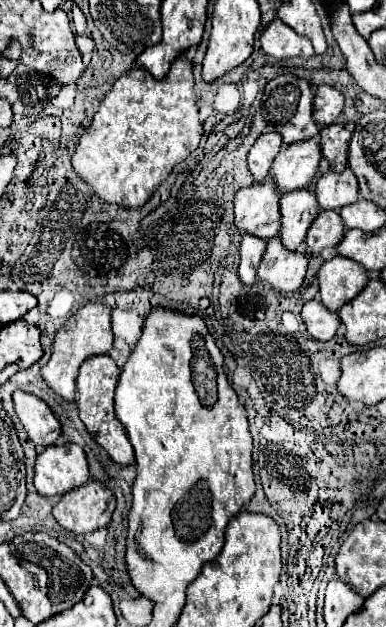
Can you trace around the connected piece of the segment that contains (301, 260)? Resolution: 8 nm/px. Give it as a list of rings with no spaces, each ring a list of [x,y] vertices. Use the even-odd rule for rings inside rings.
[[[278,237],[270,239],[266,253],[258,265],[258,279],[270,283],[280,293],[296,291],[306,275],[306,255],[284,249]]]

